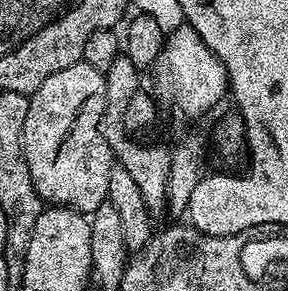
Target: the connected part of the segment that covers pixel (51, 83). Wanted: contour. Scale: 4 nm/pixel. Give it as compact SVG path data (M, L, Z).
M81 62L72 66L64 66L64 70L56 70L30 96L30 105L28 106L28 118L24 118L24 154L28 162L28 174L32 174L32 186L40 194L40 198L47 205L61 206L63 208L75 208L77 212L83 214L93 214L102 204L107 203L106 195L108 194L108 174L112 174L115 166L114 155L108 146L108 142L102 133L102 119L104 118L104 106L106 105L106 77L103 72L96 70L92 66Z

